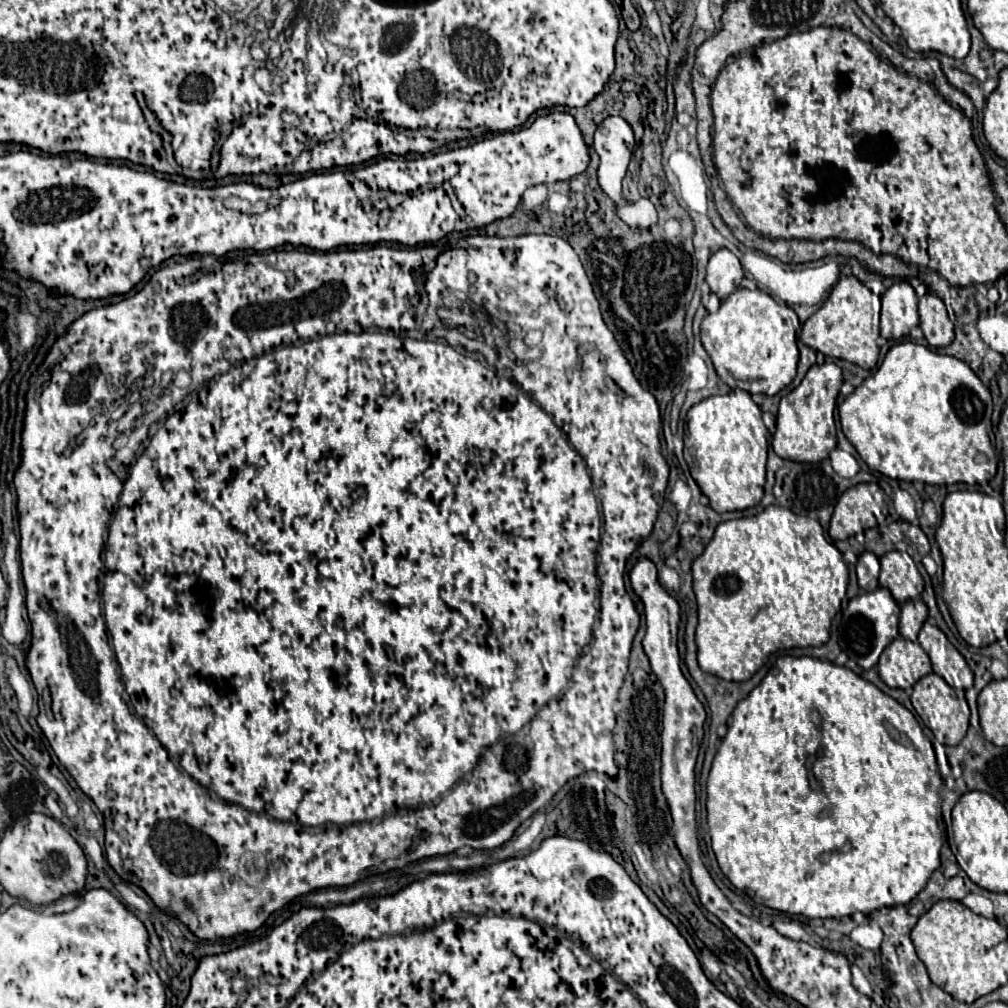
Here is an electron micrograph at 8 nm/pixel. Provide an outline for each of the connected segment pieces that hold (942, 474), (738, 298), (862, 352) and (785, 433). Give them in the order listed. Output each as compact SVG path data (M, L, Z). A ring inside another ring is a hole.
M904 342L904 344L896 344L888 350L882 366L876 370L876 374L868 376L862 386L858 386L840 406L838 406L838 416L840 416L840 424L842 424L842 432L846 434L846 438L854 444L854 448L858 450L860 458L870 466L870 470L876 470L884 476L896 478L896 480L904 480L904 482L924 482L924 484L970 484L970 486L984 486L988 484L994 474L996 474L996 466L998 466L998 458L996 452L992 448L990 436L988 436L988 428L990 428L990 414L992 414L992 396L990 390L980 382L980 378L970 370L970 366L954 356L946 356L946 354L939 354L934 349L914 342Z
M738 288L722 300L716 314L706 314L700 338L718 376L730 388L740 388L748 394L774 396L796 376L798 328L798 316L790 306L778 304L764 290Z
M854 276L840 278L840 282L836 282L826 302L820 306L820 310L804 322L800 340L812 350L822 352L824 356L848 360L864 370L874 370L880 354L878 345L880 311L880 296L870 292Z
M834 362L816 364L808 370L798 388L780 400L772 448L780 458L792 462L822 462L836 448L834 408L842 386L842 370Z

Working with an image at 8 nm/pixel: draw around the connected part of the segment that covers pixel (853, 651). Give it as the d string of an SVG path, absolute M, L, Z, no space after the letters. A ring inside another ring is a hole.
M876 588L872 594L858 594L850 600L848 608L842 612L842 626L838 644L842 652L848 654L858 666L870 670L878 664L880 654L884 648L898 636L898 620L900 620L900 606L884 588Z

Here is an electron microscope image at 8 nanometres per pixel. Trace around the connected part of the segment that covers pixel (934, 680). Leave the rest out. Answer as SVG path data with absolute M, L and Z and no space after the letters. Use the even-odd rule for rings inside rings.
M928 674L924 678L920 678L914 684L914 692L912 692L912 706L918 712L918 716L922 718L922 722L932 730L934 738L944 744L944 746L956 746L962 742L962 738L966 736L969 727L970 709L964 696L964 692L950 688L938 674Z

